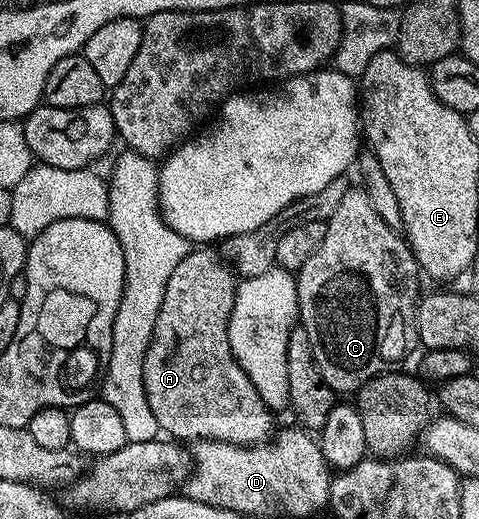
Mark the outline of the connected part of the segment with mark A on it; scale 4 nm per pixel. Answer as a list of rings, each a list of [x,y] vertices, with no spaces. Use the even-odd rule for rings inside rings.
[[[203,245],[189,252],[185,261],[173,269],[169,285],[165,285],[165,297],[157,313],[157,325],[145,353],[145,397],[149,401],[149,409],[153,409],[153,417],[157,417],[160,432],[172,440],[236,443],[239,447],[259,445],[271,431],[273,411],[265,405],[257,389],[253,389],[253,381],[249,381],[237,357],[233,357],[233,349],[229,345],[229,321],[235,304],[237,275],[231,263],[220,252],[219,256],[211,250],[215,249]]]

